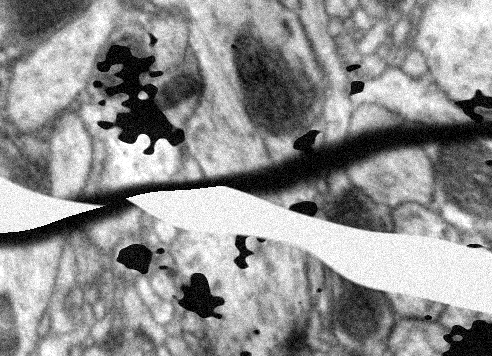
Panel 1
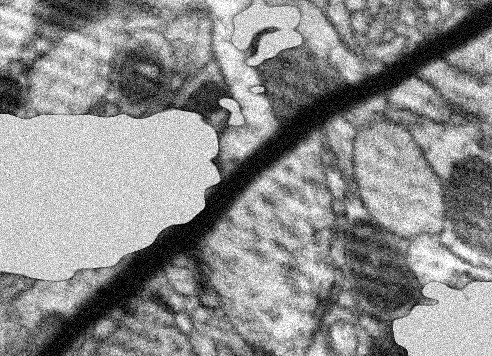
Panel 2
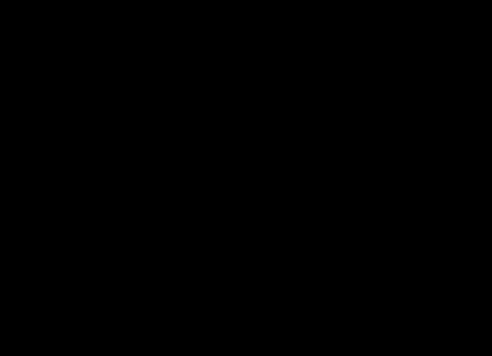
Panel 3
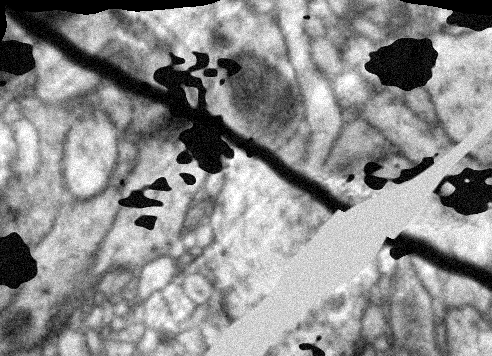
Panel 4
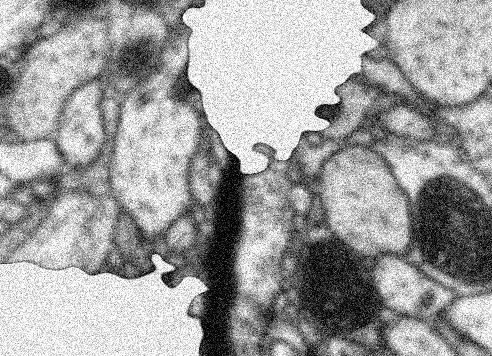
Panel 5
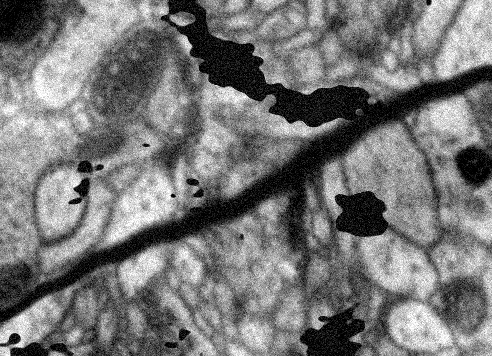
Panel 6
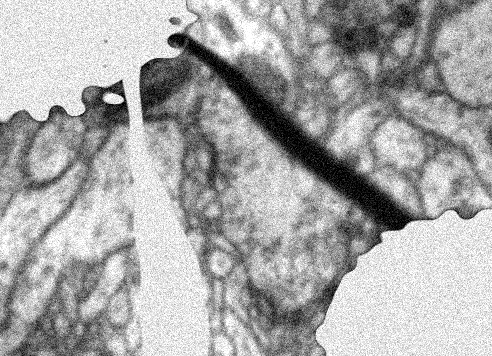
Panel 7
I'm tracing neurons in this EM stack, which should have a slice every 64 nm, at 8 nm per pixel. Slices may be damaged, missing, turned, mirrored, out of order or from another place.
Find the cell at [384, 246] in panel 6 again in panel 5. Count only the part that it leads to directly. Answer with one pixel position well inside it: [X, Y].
[406, 290]

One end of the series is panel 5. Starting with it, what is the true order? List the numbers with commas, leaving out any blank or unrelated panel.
5, 2, 1, 4, 7, 6

